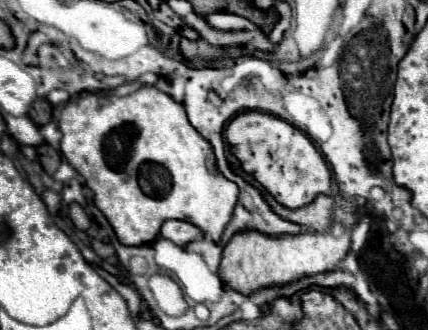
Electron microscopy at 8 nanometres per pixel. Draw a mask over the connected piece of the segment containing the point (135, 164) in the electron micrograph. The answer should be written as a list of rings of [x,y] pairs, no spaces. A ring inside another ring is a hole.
[[[141,84],[135,92],[131,92],[129,96],[123,96],[123,98],[101,98],[99,94],[95,92],[83,92],[75,102],[69,102],[63,112],[61,112],[61,118],[59,118],[59,130],[63,134],[61,138],[61,152],[63,156],[67,158],[67,162],[85,178],[85,184],[93,190],[93,200],[97,204],[97,208],[107,216],[107,220],[111,222],[111,226],[115,228],[117,232],[117,238],[121,242],[125,242],[125,246],[143,246],[143,244],[153,244],[157,238],[159,238],[159,230],[161,230],[161,224],[169,218],[181,218],[181,220],[187,220],[187,222],[193,222],[197,224],[203,232],[205,232],[205,238],[211,238],[215,242],[221,240],[221,234],[231,218],[231,212],[237,204],[237,196],[239,196],[239,190],[237,190],[237,184],[227,180],[215,166],[215,154],[213,154],[213,146],[211,142],[207,142],[199,132],[197,128],[191,126],[189,118],[187,118],[187,112],[185,112],[185,106],[177,100],[173,100],[169,94],[165,94],[163,90],[159,90],[157,86],[153,84]]]

